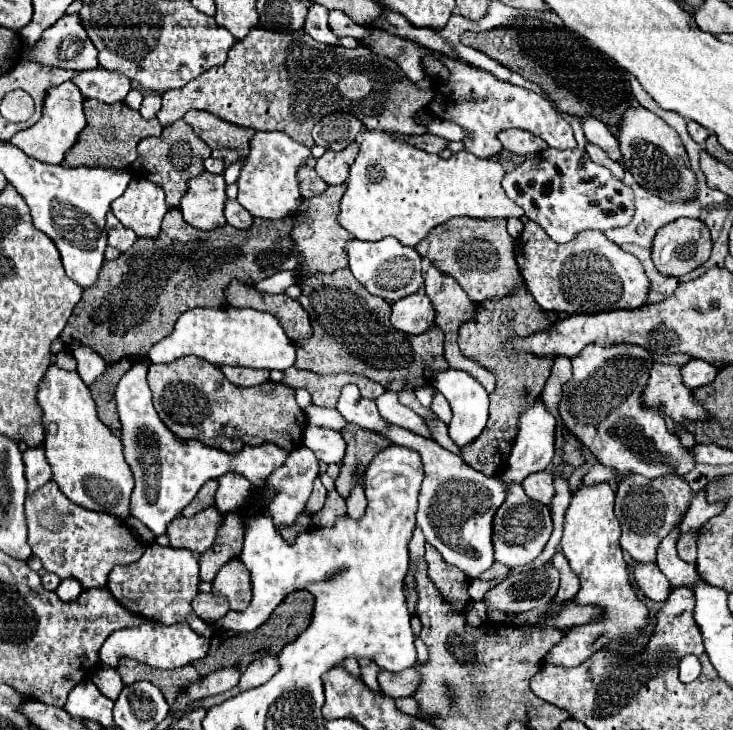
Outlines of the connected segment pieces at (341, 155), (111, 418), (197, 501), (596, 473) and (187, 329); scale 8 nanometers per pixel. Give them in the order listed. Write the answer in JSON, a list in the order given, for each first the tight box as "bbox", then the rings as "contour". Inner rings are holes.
[{"bbox":[316,143,358,185],"contour":[[[358,143],[348,145],[342,151],[332,151],[328,149],[318,161],[316,161],[316,173],[328,183],[328,185],[338,185],[348,179],[350,165],[354,163],[358,153]]]},{"bbox":[90,359,132,431],"contour":[[[122,359],[118,363],[112,363],[106,367],[106,371],[102,373],[100,379],[96,379],[96,383],[90,387],[92,397],[96,401],[96,409],[98,409],[98,417],[104,425],[108,425],[112,431],[120,431],[120,419],[118,419],[118,411],[116,411],[116,399],[114,399],[114,391],[118,381],[122,379],[122,375],[132,367],[132,361]]]},{"bbox":[182,479,218,517],"contour":[[[216,479],[208,481],[208,483],[200,489],[200,493],[194,497],[194,501],[182,511],[182,515],[184,515],[184,517],[192,517],[192,515],[196,515],[198,511],[204,511],[204,509],[212,507],[212,505],[214,505],[216,489],[218,489],[218,481],[216,481]]]},{"bbox":[581,463,617,491],"contour":[[[600,463],[592,467],[581,480],[581,483],[586,486],[593,486],[597,483],[607,481],[611,484],[614,491],[617,489],[616,473],[614,469],[604,467]]]},{"bbox":[148,307,294,371],"contour":[[[198,307],[180,317],[174,330],[155,344],[148,353],[152,363],[171,363],[188,355],[204,357],[212,365],[240,365],[240,367],[266,367],[284,371],[294,365],[294,345],[286,337],[278,319],[270,313],[262,313],[248,307]]]}]

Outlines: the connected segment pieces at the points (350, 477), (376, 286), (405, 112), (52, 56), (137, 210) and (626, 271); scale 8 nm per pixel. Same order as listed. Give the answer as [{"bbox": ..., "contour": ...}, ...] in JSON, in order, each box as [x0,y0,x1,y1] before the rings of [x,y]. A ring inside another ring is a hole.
[{"bbox":[336,423,394,499],"contour":[[[346,423],[346,427],[340,433],[346,441],[346,455],[344,461],[340,463],[336,489],[346,499],[356,483],[364,485],[364,473],[372,463],[372,459],[394,443],[386,435],[380,435],[376,431],[352,423]]]},{"bbox":[348,237,424,303],"contour":[[[394,237],[376,243],[354,239],[348,243],[348,257],[350,257],[350,271],[354,273],[354,277],[372,295],[380,295],[388,303],[418,293],[418,287],[424,283],[422,269],[420,269],[420,255],[416,253],[414,247],[406,247],[398,243]]]},{"bbox":[158,29,434,147],"contour":[[[252,29],[242,41],[238,41],[232,51],[228,51],[228,61],[220,67],[212,67],[202,73],[188,85],[180,89],[170,89],[162,95],[162,109],[158,111],[158,121],[166,127],[176,119],[182,119],[186,111],[200,109],[210,111],[216,117],[236,123],[242,127],[252,127],[260,131],[284,131],[294,141],[312,147],[312,127],[326,115],[334,111],[348,111],[358,117],[366,129],[382,129],[400,135],[422,135],[428,133],[426,127],[412,121],[412,113],[416,109],[426,107],[434,97],[434,83],[426,77],[420,83],[412,83],[404,73],[400,75],[400,67],[396,61],[372,53],[368,47],[324,47],[316,45],[306,33],[276,33],[268,29]]]},{"bbox":[24,15,98,71],"contour":[[[64,15],[56,25],[44,31],[40,45],[36,45],[32,53],[24,53],[24,59],[72,71],[96,69],[96,57],[98,51],[86,35],[78,15]]]},{"bbox":[112,177,170,237],"contour":[[[134,177],[124,195],[112,203],[112,213],[138,237],[158,233],[168,209],[170,205],[164,199],[162,187],[140,177]]]},{"bbox":[514,221,650,315],"contour":[[[528,221],[516,239],[514,251],[528,291],[546,311],[566,311],[570,315],[602,313],[608,309],[636,309],[648,301],[650,281],[642,263],[618,245],[612,245],[602,233],[580,233],[576,241],[556,245],[540,225]]]}]

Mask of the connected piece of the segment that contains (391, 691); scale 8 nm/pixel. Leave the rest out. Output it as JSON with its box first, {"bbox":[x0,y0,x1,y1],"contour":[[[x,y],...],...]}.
{"bbox":[378,667,420,697],"contour":[[[410,667],[410,669],[404,669],[400,673],[390,673],[390,671],[382,671],[378,675],[378,683],[380,683],[380,689],[384,693],[388,693],[390,697],[404,697],[404,695],[414,695],[414,691],[418,689],[420,685],[420,673],[416,673],[418,669]]]}

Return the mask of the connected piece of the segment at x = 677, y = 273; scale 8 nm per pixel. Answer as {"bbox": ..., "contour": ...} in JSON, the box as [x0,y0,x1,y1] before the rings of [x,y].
{"bbox":[652,219,712,277],"contour":[[[678,219],[672,221],[672,225],[664,225],[660,233],[656,233],[654,243],[652,243],[652,261],[658,269],[660,275],[664,277],[682,277],[690,273],[692,269],[700,267],[702,263],[708,261],[712,249],[712,239],[708,227],[698,221],[698,219]]]}

